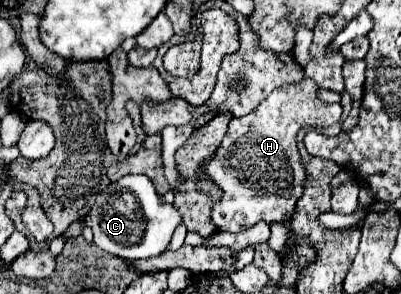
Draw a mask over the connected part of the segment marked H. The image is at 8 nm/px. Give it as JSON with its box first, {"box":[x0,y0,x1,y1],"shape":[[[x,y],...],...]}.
{"box":[200,79,340,231],"shape":[[[302,79],[296,85],[274,89],[256,111],[234,117],[216,155],[200,169],[224,191],[212,209],[214,225],[220,231],[246,231],[258,221],[266,221],[268,225],[290,221],[306,181],[306,169],[296,147],[296,133],[304,127],[330,127],[340,121],[340,115],[340,103],[320,101],[318,85]]]}

